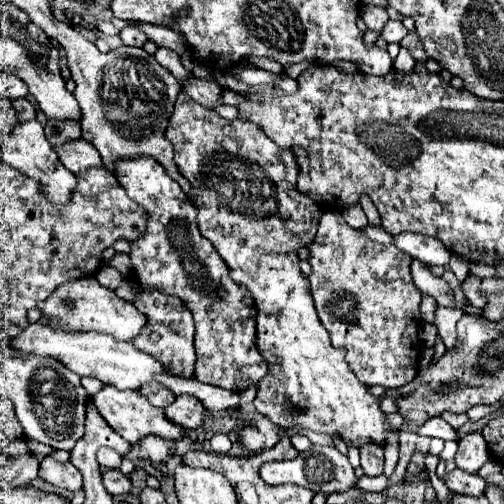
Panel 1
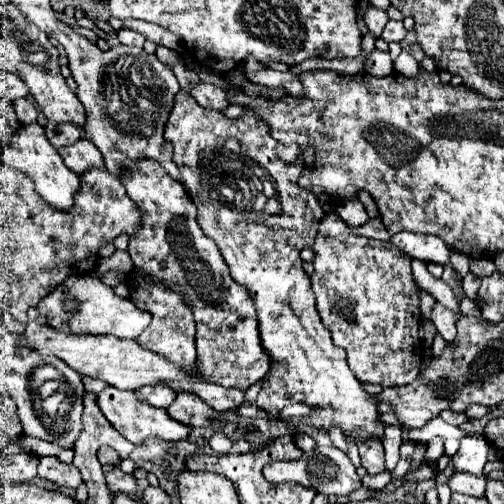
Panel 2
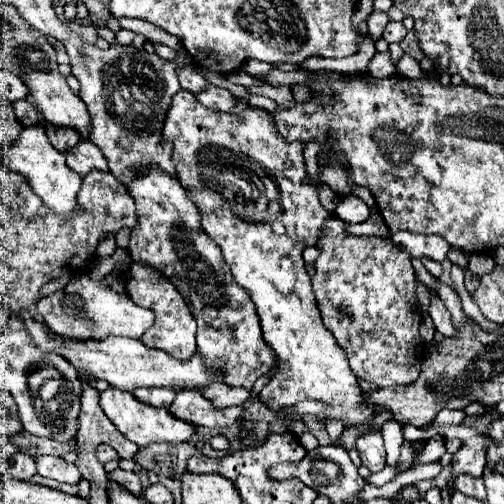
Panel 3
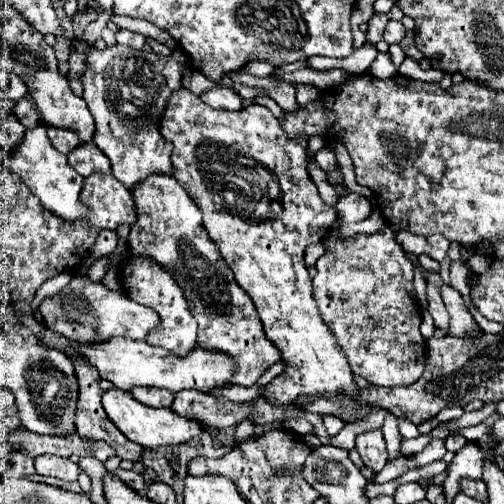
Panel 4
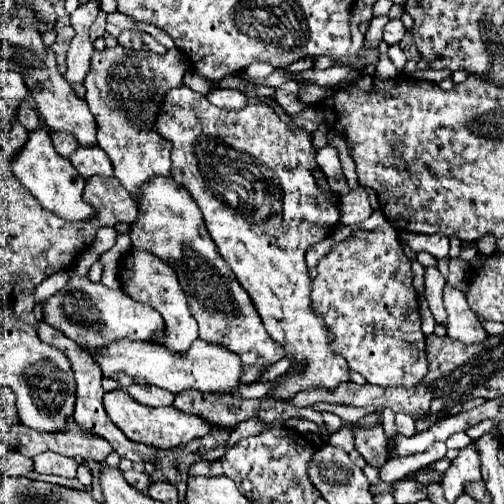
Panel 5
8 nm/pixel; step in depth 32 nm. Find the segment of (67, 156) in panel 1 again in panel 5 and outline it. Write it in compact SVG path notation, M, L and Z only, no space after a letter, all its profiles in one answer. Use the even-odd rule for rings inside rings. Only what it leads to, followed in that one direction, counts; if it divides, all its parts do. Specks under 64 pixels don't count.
M78 148L78 152L74 152L70 156L70 162L74 164L74 168L78 170L78 174L82 178L90 178L94 174L100 176L112 176L112 162L108 160L108 156L104 156L102 148Z

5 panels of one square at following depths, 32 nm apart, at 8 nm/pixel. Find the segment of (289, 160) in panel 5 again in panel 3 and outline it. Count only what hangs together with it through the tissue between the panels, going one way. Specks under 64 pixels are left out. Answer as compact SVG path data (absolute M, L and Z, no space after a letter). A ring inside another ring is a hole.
M180 90L172 98L162 136L164 140L170 140L174 144L172 162L176 166L176 178L186 188L188 198L198 206L204 232L220 246L224 262L230 266L234 280L250 294L252 302L258 306L256 312L260 316L264 340L274 348L278 356L280 372L274 374L272 380L262 388L262 392L258 394L260 400L274 410L282 410L290 406L290 394L296 394L298 400L324 400L332 404L328 412L320 414L322 422L326 418L336 418L344 426L368 422L374 414L374 406L364 402L356 376L348 366L346 352L336 344L332 332L328 332L328 328L324 328L320 320L310 276L302 260L302 250L308 244L316 244L322 226L334 216L320 204L318 190L312 188L312 184L304 184L306 144L288 144L286 140L280 140L272 114L264 108L248 106L242 114L216 112L212 108L204 108L204 104L200 104L188 90ZM260 166L280 168L280 172L268 174L266 170L260 170Z

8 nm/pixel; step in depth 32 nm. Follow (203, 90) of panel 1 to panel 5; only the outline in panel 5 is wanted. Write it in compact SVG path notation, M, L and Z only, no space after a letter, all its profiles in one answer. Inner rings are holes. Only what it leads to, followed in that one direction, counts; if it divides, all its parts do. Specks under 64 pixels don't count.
M214 90L214 92L208 92L208 100L218 106L218 108L224 108L224 110L240 110L244 106L248 106L250 98L240 92L240 90Z

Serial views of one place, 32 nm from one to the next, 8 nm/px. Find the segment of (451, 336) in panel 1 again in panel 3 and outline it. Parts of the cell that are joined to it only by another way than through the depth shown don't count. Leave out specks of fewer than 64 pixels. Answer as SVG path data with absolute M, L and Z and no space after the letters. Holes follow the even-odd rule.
M430 290L430 308L428 308L428 314L432 316L432 320L434 320L434 326L436 326L436 330L442 334L442 336L454 336L454 328L452 328L452 318L450 318L450 314L446 312L446 308L444 308L444 304L442 304L442 300Z

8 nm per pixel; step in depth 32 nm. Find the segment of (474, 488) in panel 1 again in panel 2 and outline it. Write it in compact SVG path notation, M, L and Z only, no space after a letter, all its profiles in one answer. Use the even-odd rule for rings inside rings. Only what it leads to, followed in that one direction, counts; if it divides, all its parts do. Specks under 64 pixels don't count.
M454 472L452 478L448 480L448 486L452 492L460 492L466 496L476 496L476 498L484 498L484 476L472 476L466 472Z

